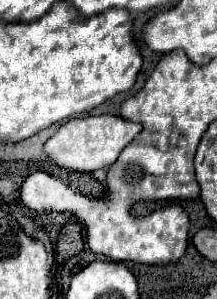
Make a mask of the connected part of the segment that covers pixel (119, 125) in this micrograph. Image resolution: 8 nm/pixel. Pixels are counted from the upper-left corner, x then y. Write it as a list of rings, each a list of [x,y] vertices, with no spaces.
[[[103,114],[103,116],[87,116],[87,118],[73,118],[73,120],[67,120],[65,124],[59,126],[59,130],[45,142],[45,154],[47,158],[69,170],[69,172],[95,172],[99,168],[107,168],[111,166],[121,150],[141,132],[141,126],[135,124],[135,122],[127,122],[119,116],[109,116],[109,114]]]

